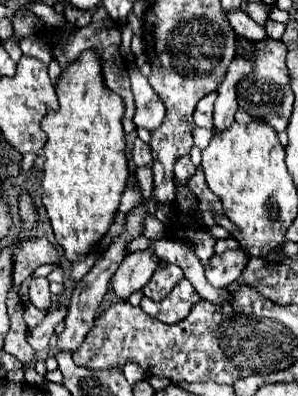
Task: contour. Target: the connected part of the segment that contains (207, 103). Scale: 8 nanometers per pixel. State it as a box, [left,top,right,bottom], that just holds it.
[195,93,217,129]

